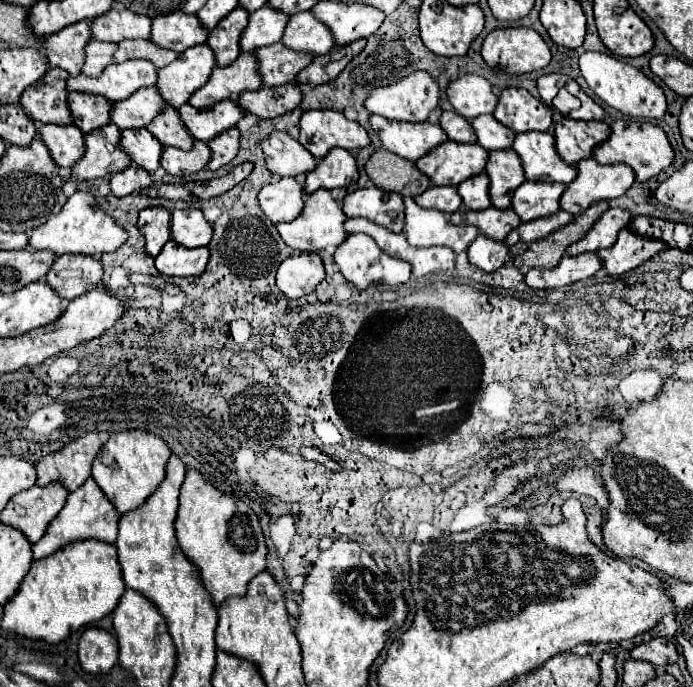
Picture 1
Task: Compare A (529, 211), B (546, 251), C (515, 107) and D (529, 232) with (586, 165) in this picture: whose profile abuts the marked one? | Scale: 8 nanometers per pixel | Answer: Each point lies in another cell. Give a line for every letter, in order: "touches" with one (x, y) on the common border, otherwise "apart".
A: touches (560, 197)
B: touches (590, 205)
C: apart
D: touches (567, 212)

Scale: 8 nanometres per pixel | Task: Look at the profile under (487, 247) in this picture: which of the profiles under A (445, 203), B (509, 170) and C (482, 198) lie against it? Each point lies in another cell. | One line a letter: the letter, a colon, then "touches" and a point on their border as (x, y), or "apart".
A: apart
B: apart
C: apart

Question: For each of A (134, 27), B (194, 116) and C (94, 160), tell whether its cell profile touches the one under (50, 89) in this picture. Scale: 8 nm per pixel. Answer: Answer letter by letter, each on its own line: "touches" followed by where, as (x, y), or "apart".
A: apart
B: apart
C: apart

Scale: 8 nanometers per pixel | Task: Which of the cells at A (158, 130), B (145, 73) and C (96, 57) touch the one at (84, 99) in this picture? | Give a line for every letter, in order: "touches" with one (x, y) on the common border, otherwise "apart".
A: apart
B: touches (92, 94)
C: apart

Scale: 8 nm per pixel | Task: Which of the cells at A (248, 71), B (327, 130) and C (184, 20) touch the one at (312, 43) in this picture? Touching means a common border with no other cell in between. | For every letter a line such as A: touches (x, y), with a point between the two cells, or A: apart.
A: apart
B: apart
C: apart

